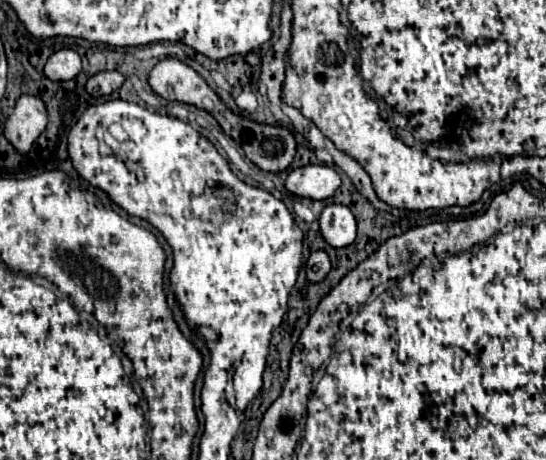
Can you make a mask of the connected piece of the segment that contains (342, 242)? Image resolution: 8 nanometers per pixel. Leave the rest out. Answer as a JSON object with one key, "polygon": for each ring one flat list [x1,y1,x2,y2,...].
{"polygon":[[330,203,320,215,320,231,332,247,346,247,356,239,356,219,346,205]]}

